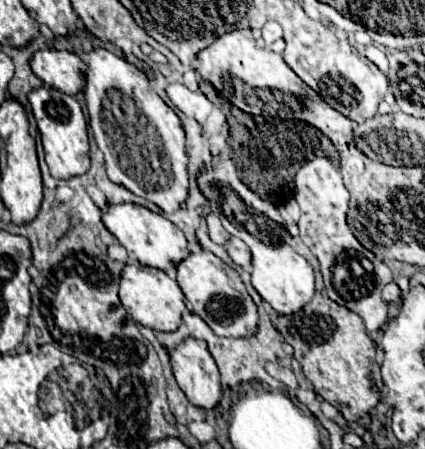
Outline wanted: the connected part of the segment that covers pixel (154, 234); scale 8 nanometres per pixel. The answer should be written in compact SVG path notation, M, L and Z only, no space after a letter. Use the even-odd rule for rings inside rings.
M137 203L109 205L109 209L103 213L101 221L107 227L107 231L113 233L119 239L119 243L127 249L129 259L139 261L141 265L157 267L157 269L169 273L171 277L175 275L177 263L183 261L189 253L183 231L177 225L173 225L167 217L163 217L143 205L137 205Z

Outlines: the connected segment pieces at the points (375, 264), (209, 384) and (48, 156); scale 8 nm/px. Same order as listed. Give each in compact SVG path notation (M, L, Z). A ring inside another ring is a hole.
M313 157L295 175L295 201L301 207L299 231L303 243L319 259L327 295L357 313L369 333L377 333L387 323L387 303L381 299L381 289L391 281L389 267L367 251L349 231L345 215L349 191L345 189L339 171L329 157Z
M187 337L181 345L169 351L173 375L191 403L203 409L213 409L221 399L219 371L205 345Z
M43 85L39 89L33 89L27 95L31 103L31 111L37 119L37 127L41 133L43 149L45 149L45 161L49 165L51 177L55 179L71 179L75 175L83 175L91 161L89 161L89 137L87 137L87 121L83 117L81 105L75 97L61 93L59 89L53 89L49 85Z

